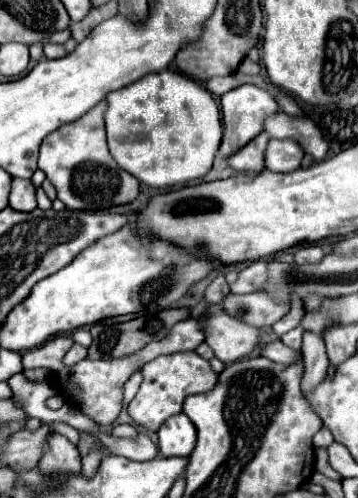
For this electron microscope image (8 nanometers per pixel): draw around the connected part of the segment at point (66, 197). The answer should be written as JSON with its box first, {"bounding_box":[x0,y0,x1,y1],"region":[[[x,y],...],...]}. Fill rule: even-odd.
{"bounding_box":[38,102,138,210],"region":[[[104,102],[96,104],[82,118],[48,134],[40,144],[38,168],[56,188],[58,200],[62,200],[70,210],[104,210],[118,204],[128,204],[138,196],[138,180],[122,170],[108,152],[104,110]]]}

